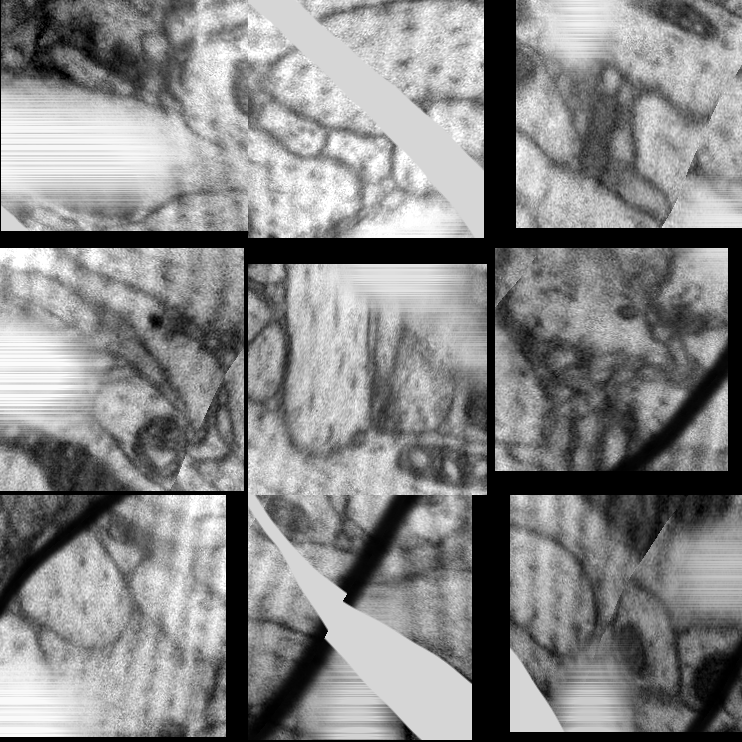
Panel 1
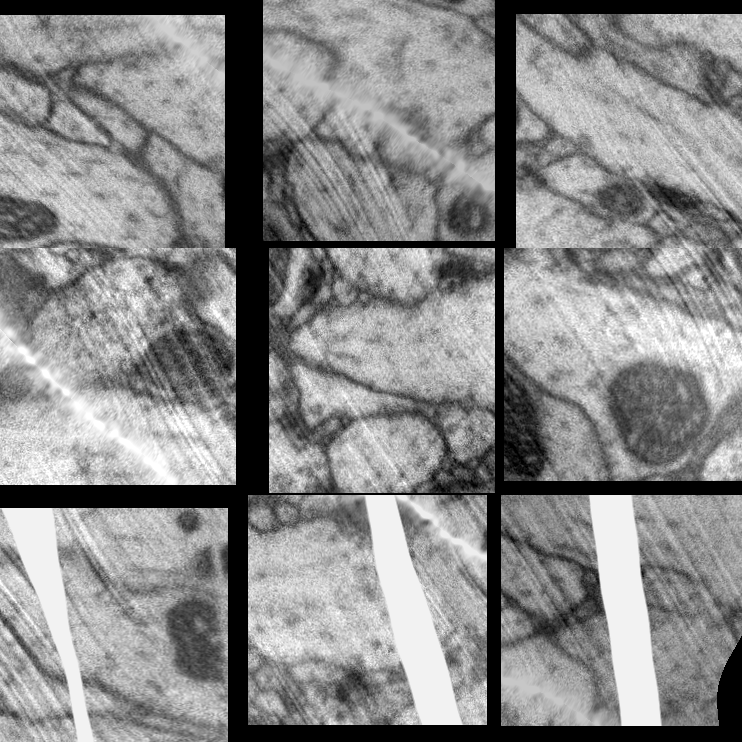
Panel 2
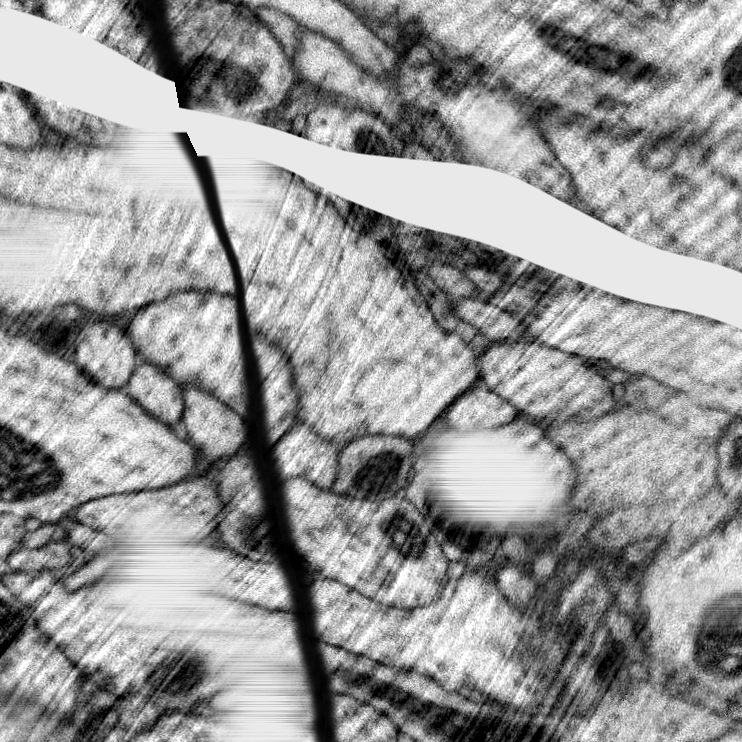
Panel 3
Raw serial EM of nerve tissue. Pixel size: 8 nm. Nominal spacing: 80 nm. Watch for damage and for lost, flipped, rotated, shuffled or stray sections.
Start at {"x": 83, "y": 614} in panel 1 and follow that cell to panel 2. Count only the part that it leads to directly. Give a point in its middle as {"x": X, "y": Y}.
{"x": 548, "y": 588}

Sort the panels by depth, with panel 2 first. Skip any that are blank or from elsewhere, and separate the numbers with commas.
2, 3, 1

